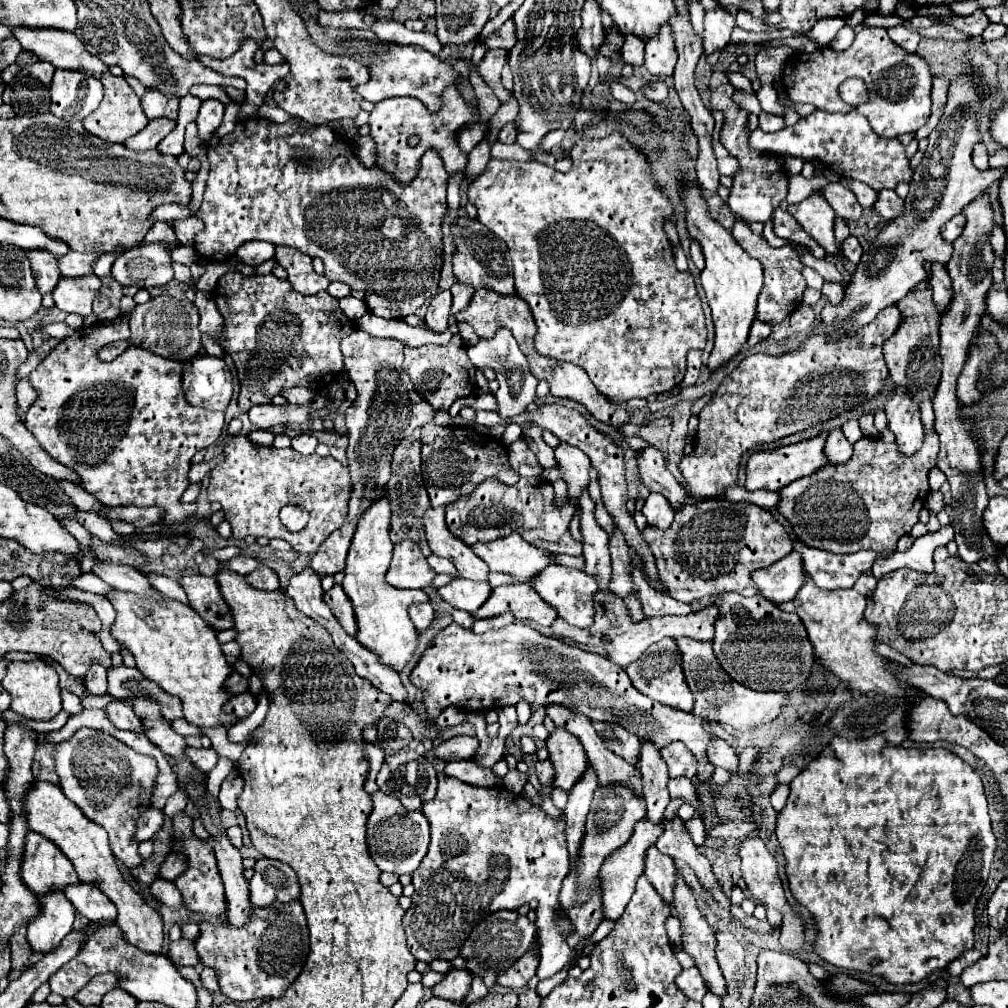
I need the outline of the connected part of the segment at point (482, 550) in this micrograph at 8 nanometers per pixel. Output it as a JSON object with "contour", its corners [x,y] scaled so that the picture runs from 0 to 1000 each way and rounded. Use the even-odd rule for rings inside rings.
{"contour":[[[515,529],[487,539],[471,539],[467,543],[487,566],[501,568],[509,578],[523,578],[533,572],[543,561],[551,559],[551,551],[525,541]]]}

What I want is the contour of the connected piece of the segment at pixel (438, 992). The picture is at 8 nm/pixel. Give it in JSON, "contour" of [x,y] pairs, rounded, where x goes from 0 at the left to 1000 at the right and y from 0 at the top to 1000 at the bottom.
{"contour":[[[447,961],[441,965],[439,973],[428,979],[432,989],[451,993],[455,997],[461,997],[461,987],[467,979],[467,963],[465,961]]]}

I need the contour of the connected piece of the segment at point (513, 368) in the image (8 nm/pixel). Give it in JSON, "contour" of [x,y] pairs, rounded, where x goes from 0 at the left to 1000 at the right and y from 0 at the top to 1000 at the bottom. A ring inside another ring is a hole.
{"contour":[[[495,326],[491,334],[487,336],[477,336],[473,342],[463,346],[465,356],[471,360],[471,364],[475,362],[485,362],[491,364],[493,368],[493,378],[495,378],[495,386],[489,390],[491,398],[493,398],[493,410],[498,415],[505,415],[515,412],[522,408],[523,403],[530,399],[531,388],[533,384],[533,376],[525,370],[525,362],[521,352],[517,350],[517,346],[513,344],[513,338],[509,336],[505,326]]]}

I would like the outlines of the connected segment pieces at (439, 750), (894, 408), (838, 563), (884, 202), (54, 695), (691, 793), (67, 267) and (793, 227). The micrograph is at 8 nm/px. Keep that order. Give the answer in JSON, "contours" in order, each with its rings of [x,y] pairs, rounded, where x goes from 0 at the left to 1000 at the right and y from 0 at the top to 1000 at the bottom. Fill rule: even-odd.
{"contours":[[[[447,731],[445,735],[439,735],[436,741],[432,741],[430,749],[439,755],[457,755],[467,753],[473,741],[475,741],[473,731]]],[[[888,384],[886,394],[878,402],[882,426],[888,430],[888,439],[898,451],[906,451],[916,439],[916,422],[912,416],[912,402],[902,396],[896,384]]],[[[789,537],[787,545],[795,549],[797,563],[805,574],[814,584],[844,584],[846,578],[864,564],[866,557],[874,553],[870,547],[852,547],[846,551],[822,551],[799,543],[799,539]]],[[[874,188],[872,193],[870,193],[870,199],[866,201],[866,207],[878,217],[886,217],[886,215],[892,215],[896,213],[896,197],[890,195],[890,191],[886,188]]],[[[13,656],[7,662],[7,672],[3,674],[3,682],[11,689],[11,703],[27,713],[35,715],[49,715],[61,705],[61,684],[59,672],[49,658],[37,656]]],[[[676,771],[676,773],[664,773],[662,781],[664,781],[664,787],[666,787],[668,793],[676,791],[676,793],[680,793],[686,799],[691,795],[691,783],[686,777],[686,773],[680,773],[680,771]]],[[[68,249],[63,255],[57,255],[57,265],[61,275],[80,275],[80,273],[88,273],[92,271],[90,263],[92,259],[96,259],[96,251],[76,251],[76,249]]],[[[771,207],[767,211],[767,231],[771,235],[783,237],[783,239],[789,239],[789,241],[795,241],[795,243],[805,243],[803,233],[799,233],[799,229],[791,223],[791,219],[777,207]]]]}

